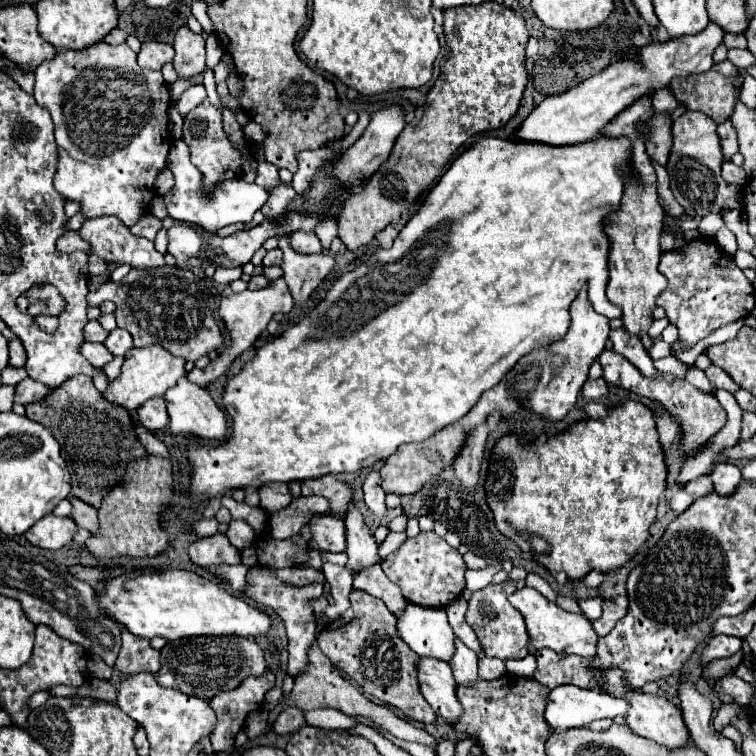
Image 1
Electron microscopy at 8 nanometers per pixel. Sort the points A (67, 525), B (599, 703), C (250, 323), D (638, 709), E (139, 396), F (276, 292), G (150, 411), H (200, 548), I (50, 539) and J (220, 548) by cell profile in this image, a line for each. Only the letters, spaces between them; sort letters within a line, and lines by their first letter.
A I
B
C F
D
E
G
H J

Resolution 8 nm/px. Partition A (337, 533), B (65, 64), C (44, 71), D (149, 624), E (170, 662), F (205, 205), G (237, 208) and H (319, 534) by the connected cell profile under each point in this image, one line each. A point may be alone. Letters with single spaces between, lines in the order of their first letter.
A H
B C
D
E
F G

